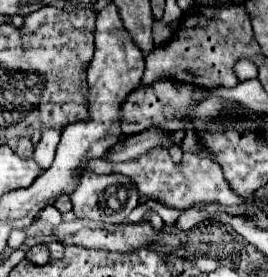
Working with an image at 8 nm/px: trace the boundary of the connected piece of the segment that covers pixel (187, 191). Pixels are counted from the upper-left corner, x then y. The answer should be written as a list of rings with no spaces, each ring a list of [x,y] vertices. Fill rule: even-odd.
[[[161,145],[149,149],[137,161],[127,161],[127,163],[117,165],[117,163],[109,163],[105,159],[93,159],[87,163],[87,169],[97,171],[97,173],[115,173],[115,171],[123,173],[133,183],[137,183],[141,195],[151,195],[159,203],[181,209],[181,211],[187,207],[201,205],[201,203],[219,203],[225,207],[235,207],[235,205],[245,203],[245,199],[241,199],[239,195],[235,195],[231,191],[231,187],[227,185],[227,181],[223,177],[223,171],[217,163],[213,163],[211,159],[199,157],[195,153],[183,153],[183,163],[177,165],[171,161],[167,147],[161,147]]]

